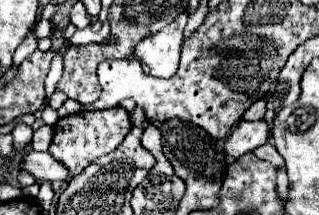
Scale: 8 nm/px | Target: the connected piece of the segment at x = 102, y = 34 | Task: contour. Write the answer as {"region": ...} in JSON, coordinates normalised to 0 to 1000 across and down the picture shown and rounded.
{"region":[[[292,102],[260,135],[245,135],[216,186],[219,214],[317,200],[345,158],[345,107],[342,130],[323,126],[310,149],[288,144],[288,112]]]}

